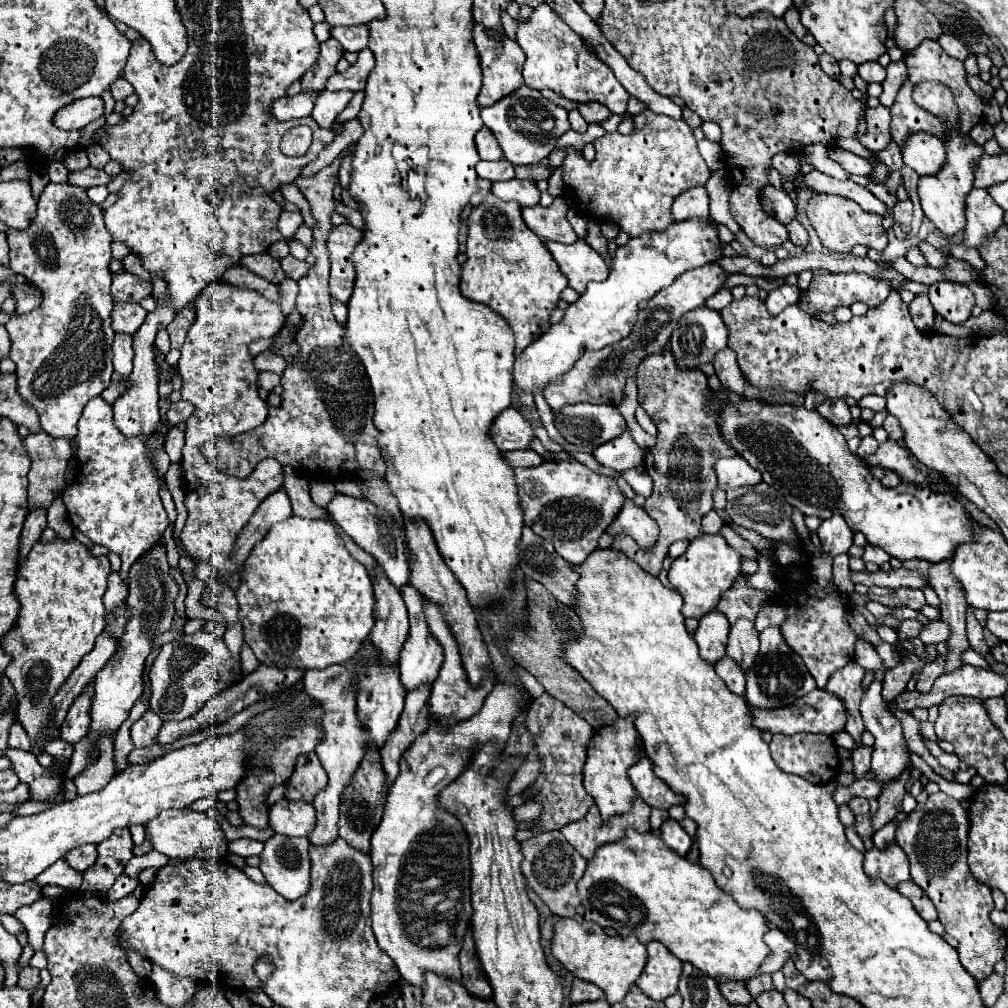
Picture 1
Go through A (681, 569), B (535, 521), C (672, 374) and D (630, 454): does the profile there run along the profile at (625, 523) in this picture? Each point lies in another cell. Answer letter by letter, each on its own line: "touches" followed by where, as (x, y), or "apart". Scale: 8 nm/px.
A: apart
B: touches (616, 516)
C: touches (634, 539)
D: apart

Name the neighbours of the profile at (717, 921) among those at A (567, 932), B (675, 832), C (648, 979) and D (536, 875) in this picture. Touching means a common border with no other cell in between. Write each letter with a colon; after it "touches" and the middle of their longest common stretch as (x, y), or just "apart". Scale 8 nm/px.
A: touches (632, 936)
B: touches (670, 847)
C: touches (666, 949)
D: touches (578, 882)

